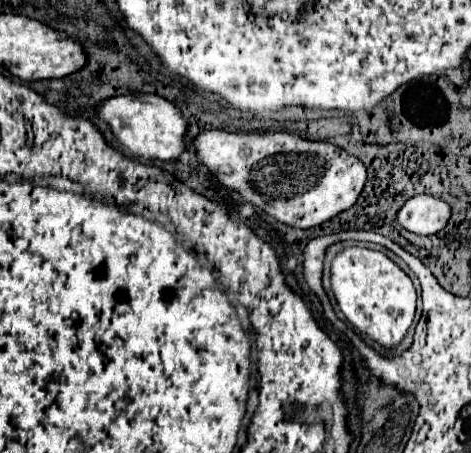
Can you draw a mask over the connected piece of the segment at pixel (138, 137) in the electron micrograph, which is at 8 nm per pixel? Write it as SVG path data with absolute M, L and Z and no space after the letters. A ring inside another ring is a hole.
M127 94L109 98L99 104L99 120L107 122L113 128L115 138L133 158L177 160L185 152L189 120L181 114L181 110L173 102L157 94Z

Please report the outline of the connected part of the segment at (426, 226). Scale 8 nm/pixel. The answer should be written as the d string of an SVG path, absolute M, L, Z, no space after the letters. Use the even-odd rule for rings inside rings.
M421 194L403 204L397 214L397 220L403 228L419 236L431 236L443 230L449 222L451 206L441 198Z

